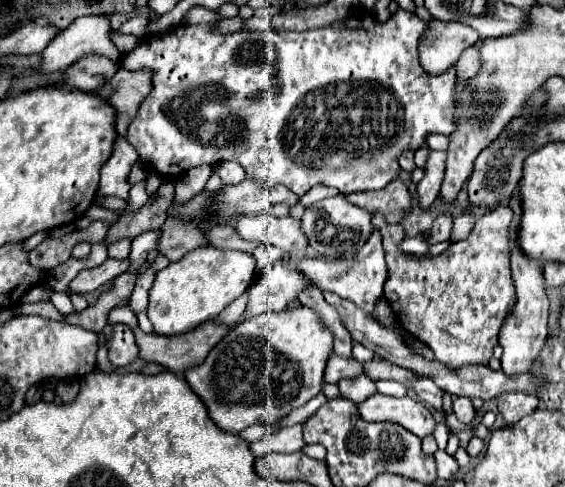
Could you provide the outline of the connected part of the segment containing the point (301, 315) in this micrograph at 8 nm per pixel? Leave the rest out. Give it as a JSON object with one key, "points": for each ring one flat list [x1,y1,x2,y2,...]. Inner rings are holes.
{"points":[[309,307,285,309,281,313,265,313,251,319,243,319,237,323,215,349,209,351,205,361,193,369,185,371,185,379,189,381,191,389,203,399,209,417,229,433,241,433,253,423,271,423,275,413,285,409,293,411,301,407,305,401,313,399,323,385,325,361,333,351,333,333,323,325,319,313,311,311]]}

